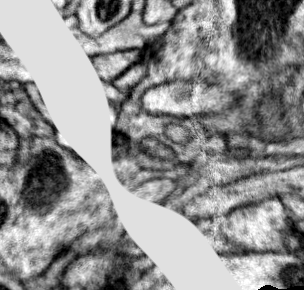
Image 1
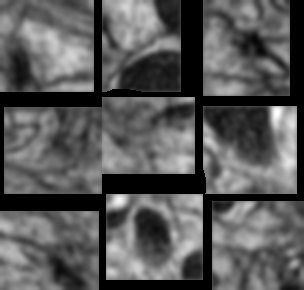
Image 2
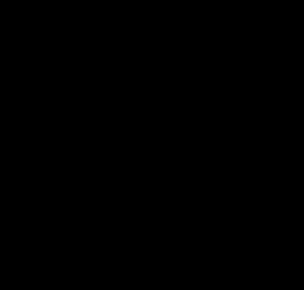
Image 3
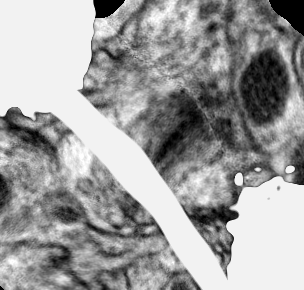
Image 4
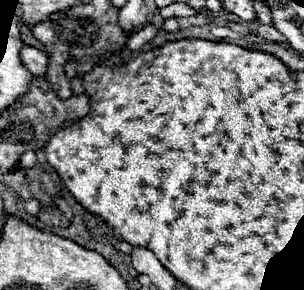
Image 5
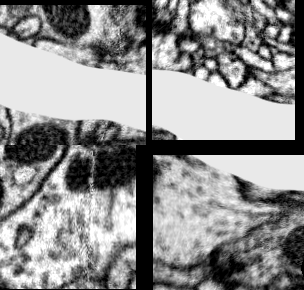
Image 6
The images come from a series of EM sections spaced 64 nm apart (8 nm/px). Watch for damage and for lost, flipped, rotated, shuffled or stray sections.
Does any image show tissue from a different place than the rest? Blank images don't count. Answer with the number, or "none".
5

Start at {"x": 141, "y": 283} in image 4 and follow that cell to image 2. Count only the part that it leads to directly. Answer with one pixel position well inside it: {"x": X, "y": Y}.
{"x": 260, "y": 219}

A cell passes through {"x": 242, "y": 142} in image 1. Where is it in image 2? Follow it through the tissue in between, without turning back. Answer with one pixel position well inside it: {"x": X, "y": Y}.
{"x": 77, "y": 129}

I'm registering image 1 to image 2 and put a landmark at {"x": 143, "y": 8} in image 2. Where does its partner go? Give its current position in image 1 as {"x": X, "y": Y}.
{"x": 14, "y": 232}

